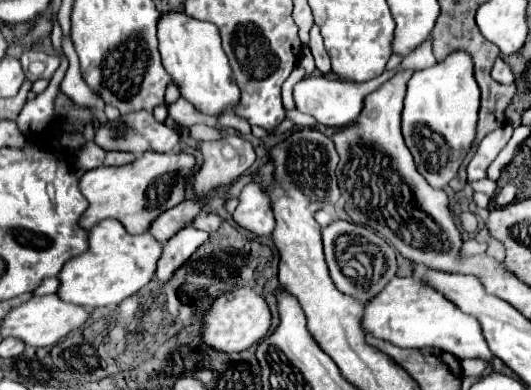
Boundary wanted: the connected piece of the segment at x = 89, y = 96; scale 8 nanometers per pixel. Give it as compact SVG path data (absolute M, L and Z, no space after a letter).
M69 36L61 38L61 46L65 56L69 58L69 70L61 82L61 92L67 94L75 104L79 106L93 106L97 110L103 110L103 100L99 96L95 96L95 92L85 84L81 70L79 70L79 60L73 48L73 42Z

